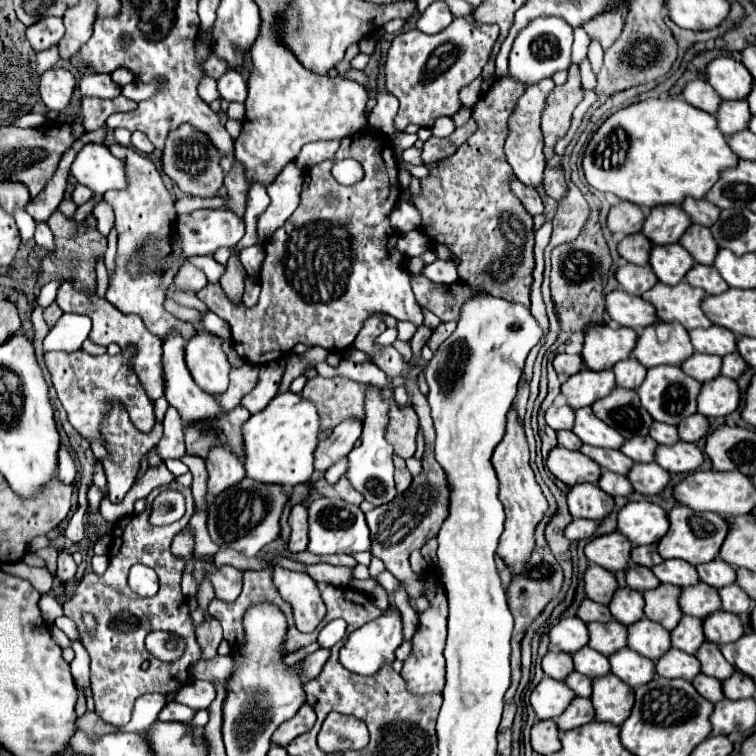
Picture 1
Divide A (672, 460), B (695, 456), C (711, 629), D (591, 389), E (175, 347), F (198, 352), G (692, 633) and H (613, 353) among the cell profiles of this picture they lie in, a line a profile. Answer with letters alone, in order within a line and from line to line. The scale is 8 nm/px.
A B
C
D
E
F
G
H

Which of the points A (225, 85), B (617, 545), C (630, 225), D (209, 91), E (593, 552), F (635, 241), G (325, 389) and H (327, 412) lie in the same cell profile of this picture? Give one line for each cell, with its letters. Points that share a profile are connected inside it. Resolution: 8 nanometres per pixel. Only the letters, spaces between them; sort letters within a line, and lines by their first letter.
A
B E
C
D
F
G H

